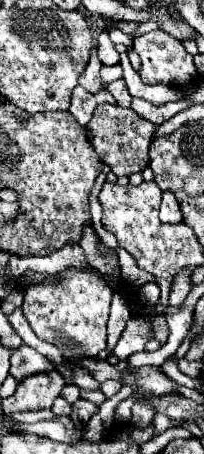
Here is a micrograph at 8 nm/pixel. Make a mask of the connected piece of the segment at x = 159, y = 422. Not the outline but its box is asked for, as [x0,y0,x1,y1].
[152,413,180,435]

